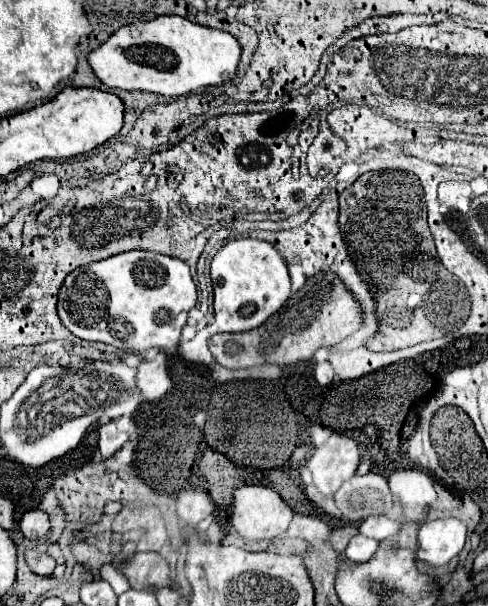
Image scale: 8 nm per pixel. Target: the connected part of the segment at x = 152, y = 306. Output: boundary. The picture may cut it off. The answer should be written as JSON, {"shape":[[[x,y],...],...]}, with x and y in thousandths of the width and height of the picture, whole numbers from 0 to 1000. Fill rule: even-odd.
{"shape":[[[266,413],[242,422],[225,422],[209,432],[164,439],[160,446],[143,449],[143,455],[135,455],[119,485],[119,521],[152,554],[168,561],[230,568],[238,574],[270,581],[295,581],[303,574],[357,581],[365,571],[369,545],[398,505],[402,469],[393,462],[389,439],[377,429],[303,413]]]}

